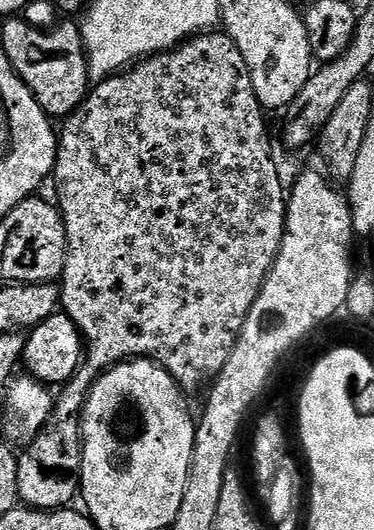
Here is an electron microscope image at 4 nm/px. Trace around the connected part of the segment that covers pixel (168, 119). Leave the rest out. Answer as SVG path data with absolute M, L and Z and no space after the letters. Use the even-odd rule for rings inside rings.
M213 29L210 31L205 31L183 43L179 47L173 47L170 51L161 51L117 74L114 74L109 79L99 80L89 90L88 98L80 104L79 108L72 112L70 119L73 123L68 123L58 135L58 146L56 148L56 170L54 172L54 179L60 182L60 199L58 198L58 206L60 209L60 214L62 216L62 231L66 236L68 234L68 247L66 243L66 254L62 259L62 279L64 275L64 283L59 284L60 289L60 306L62 308L63 314L68 315L74 321L74 325L80 330L83 342L86 344L86 358L81 362L80 367L77 371L72 374L72 378L68 380L67 383L63 384L62 390L64 391L59 396L55 396L52 413L48 416L48 419L44 423L43 431L35 436L25 447L26 451L19 454L17 458L17 469L18 469L18 489L17 498L21 504L33 509L33 510L63 510L71 503L74 499L79 496L79 469L80 469L80 458L79 456L72 455L69 457L68 448L71 447L71 439L74 441L80 439L80 425L81 420L77 418L83 412L84 403L88 400L88 394L92 389L93 383L108 370L109 367L115 367L117 363L123 363L125 361L131 360L133 357L139 357L142 359L151 359L152 362L160 364L174 377L174 381L180 384L181 388L185 392L191 393L191 391L196 391L204 382L207 384L209 380L220 374L220 370L226 365L226 361L230 357L230 353L234 349L234 345L238 341L240 336L240 330L244 328L244 322L246 317L250 313L250 309L254 305L254 301L258 297L258 293L262 289L262 285L266 281L266 277L270 273L270 269L274 265L274 261L278 257L280 252L280 246L284 240L284 226L286 225L286 217L288 216L288 200L286 198L286 183L280 180L280 171L276 168L276 159L272 156L272 143L268 140L268 123L266 120L266 112L263 107L261 107L258 97L254 93L254 81L250 81L250 69L246 65L246 61L242 57L242 53L237 49L236 42L230 38L230 36L220 29Z

